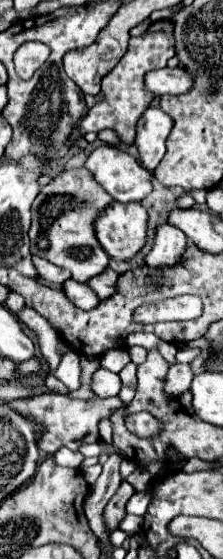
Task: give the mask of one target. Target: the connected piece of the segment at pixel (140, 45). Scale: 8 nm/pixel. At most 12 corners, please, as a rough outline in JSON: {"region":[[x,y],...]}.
{"region":[[172,22],[130,38],[102,78],[104,102],[86,112],[80,134],[112,128],[132,144],[154,94],[144,74],[174,52]]}

